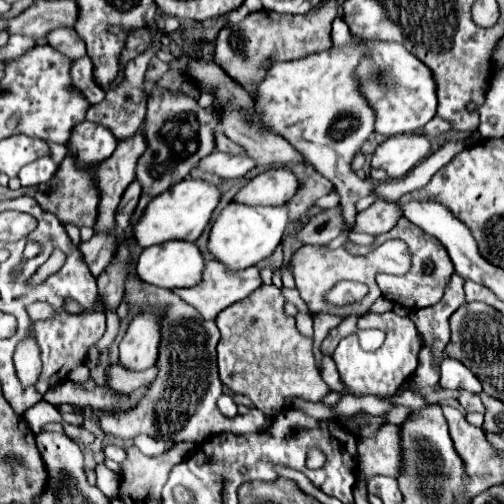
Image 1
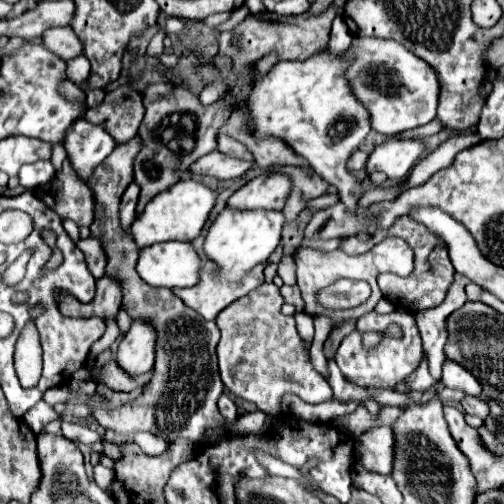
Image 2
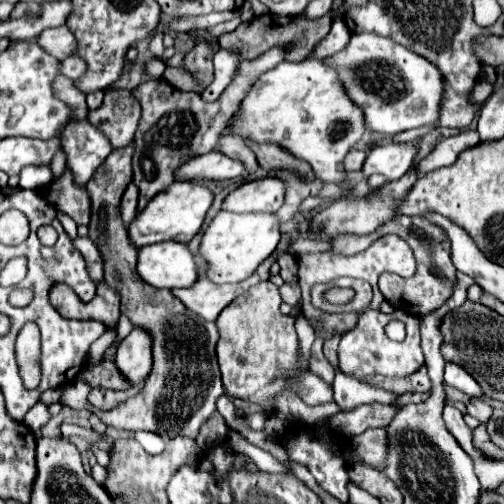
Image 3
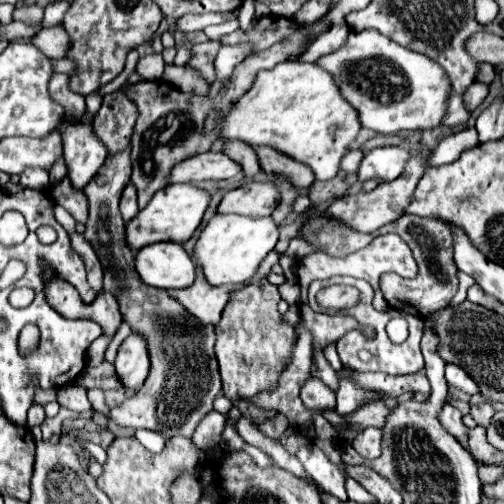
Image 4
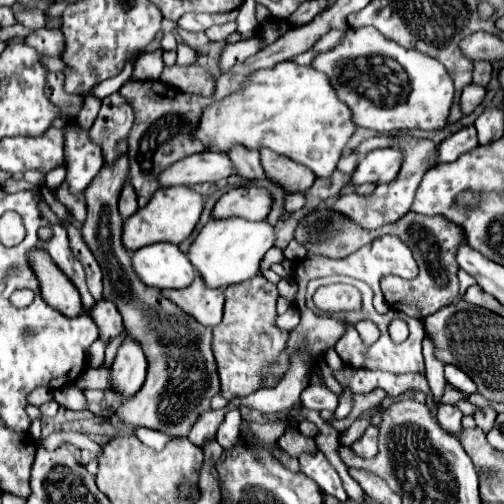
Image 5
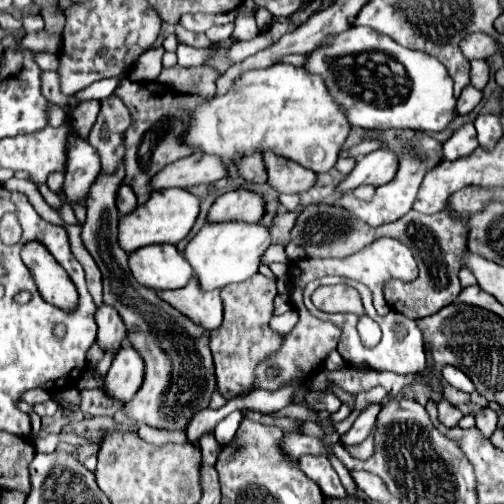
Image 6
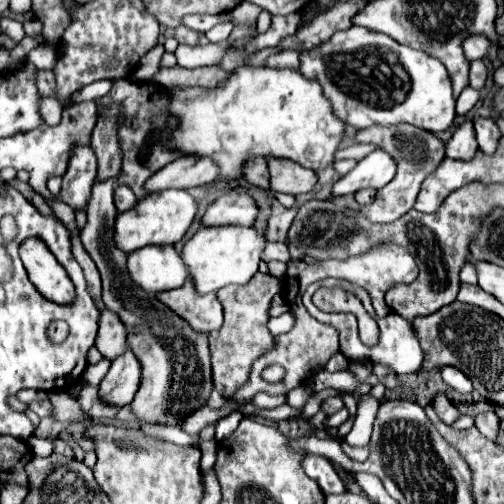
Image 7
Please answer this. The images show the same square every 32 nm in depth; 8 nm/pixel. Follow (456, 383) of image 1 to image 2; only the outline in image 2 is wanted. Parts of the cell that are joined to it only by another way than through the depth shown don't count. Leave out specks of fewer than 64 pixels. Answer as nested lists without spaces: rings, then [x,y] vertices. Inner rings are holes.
[[[446,360],[444,362],[444,374],[442,374],[442,384],[448,388],[456,388],[462,390],[470,396],[480,396],[482,394],[482,386],[478,384],[478,380],[460,364]]]

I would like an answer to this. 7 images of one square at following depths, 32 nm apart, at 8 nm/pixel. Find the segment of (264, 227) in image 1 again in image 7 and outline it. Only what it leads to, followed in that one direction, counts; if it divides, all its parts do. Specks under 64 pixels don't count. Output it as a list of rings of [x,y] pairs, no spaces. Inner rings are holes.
[[[220,226],[220,228],[200,228],[182,248],[180,256],[190,270],[194,288],[198,294],[216,292],[228,284],[246,284],[256,272],[260,254],[264,250],[266,236],[262,230],[246,226]]]

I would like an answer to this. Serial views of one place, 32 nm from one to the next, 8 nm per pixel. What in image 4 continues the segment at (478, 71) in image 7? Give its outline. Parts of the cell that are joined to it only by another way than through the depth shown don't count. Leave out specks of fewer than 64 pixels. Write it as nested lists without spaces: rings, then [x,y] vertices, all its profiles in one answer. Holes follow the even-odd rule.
[[[480,62],[478,70],[476,70],[476,82],[490,84],[492,80],[494,80],[494,66],[488,62]]]

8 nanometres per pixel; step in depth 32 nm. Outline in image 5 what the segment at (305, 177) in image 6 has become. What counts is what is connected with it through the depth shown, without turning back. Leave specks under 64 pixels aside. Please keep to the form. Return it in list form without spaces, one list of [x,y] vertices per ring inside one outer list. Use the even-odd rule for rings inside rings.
[[[260,150],[262,154],[262,166],[266,170],[266,176],[270,178],[270,182],[274,182],[276,186],[280,186],[284,192],[306,192],[316,176],[310,168],[296,164],[290,158],[278,156],[272,150]]]

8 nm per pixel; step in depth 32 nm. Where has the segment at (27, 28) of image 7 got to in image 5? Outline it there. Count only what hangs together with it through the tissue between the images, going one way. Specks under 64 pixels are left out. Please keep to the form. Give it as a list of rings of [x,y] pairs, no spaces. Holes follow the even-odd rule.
[[[24,10],[16,14],[15,17],[18,22],[31,31],[43,28],[46,25],[44,12],[40,10]]]

